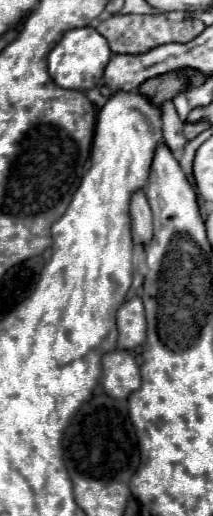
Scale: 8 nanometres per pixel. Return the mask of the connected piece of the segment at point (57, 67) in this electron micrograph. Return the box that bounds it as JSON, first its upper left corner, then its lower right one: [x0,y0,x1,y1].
[49,28,111,90]

